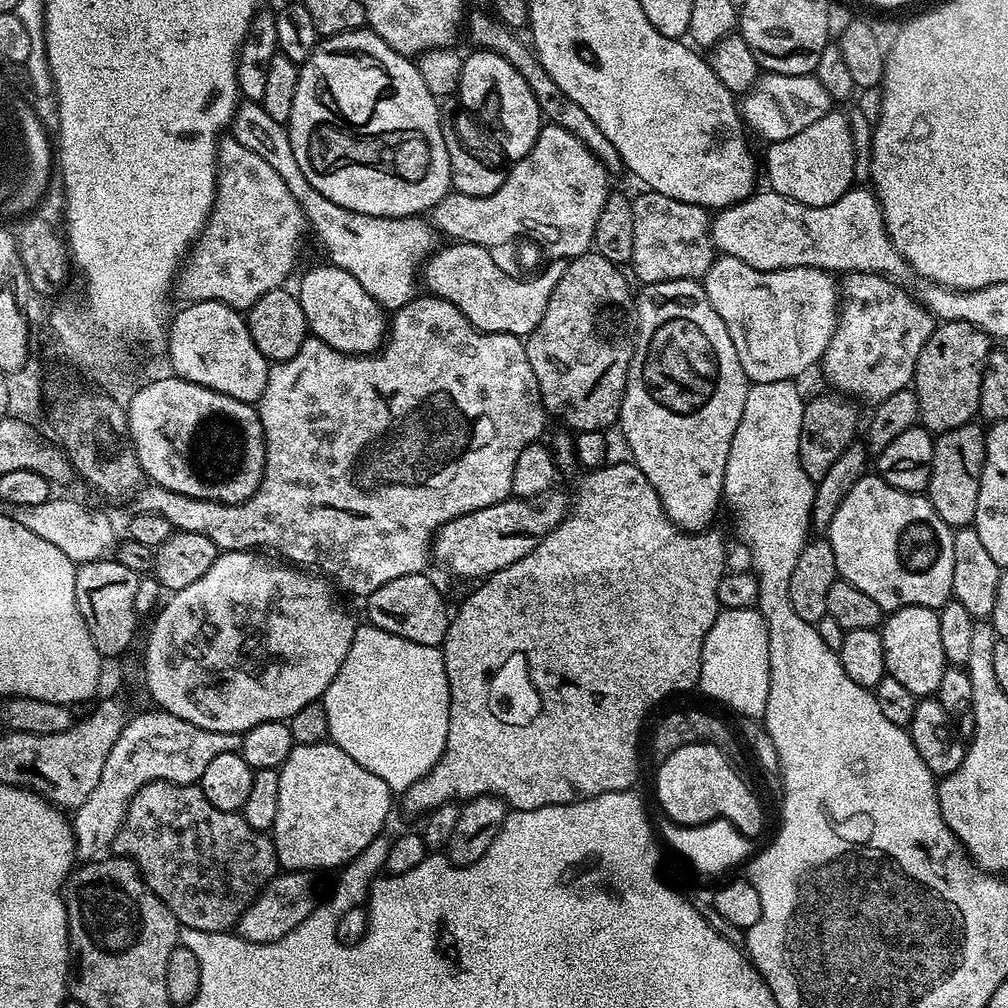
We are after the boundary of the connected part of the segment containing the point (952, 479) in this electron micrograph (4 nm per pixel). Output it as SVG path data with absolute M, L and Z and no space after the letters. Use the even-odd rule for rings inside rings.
M979 423L963 424L949 432L941 432L935 437L934 458L932 459L932 473L930 482L926 489L926 495L934 506L938 518L946 522L949 528L955 530L971 525L976 519L978 510L978 486L980 485L980 475L984 469L984 437L985 429L979 428Z

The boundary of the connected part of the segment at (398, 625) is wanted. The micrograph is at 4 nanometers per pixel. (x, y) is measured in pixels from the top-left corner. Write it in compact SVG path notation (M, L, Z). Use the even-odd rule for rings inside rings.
M415 572L402 578L394 578L378 586L378 590L367 593L366 600L368 600L367 623L418 644L439 647L443 643L448 629L450 608L448 612L448 604L444 601L443 594L432 585L428 574Z

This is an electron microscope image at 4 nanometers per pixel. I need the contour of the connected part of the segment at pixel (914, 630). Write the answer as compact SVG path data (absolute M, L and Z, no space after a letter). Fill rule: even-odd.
M906 606L891 613L883 621L880 637L884 647L884 667L887 675L898 678L910 694L928 698L936 693L946 667L941 633L938 627L939 611L926 606Z

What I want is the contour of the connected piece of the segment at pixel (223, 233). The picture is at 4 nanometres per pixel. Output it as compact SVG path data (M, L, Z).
M235 138L221 139L218 145L218 172L220 177L216 189L216 205L212 207L210 217L210 232L220 236L220 240L201 238L196 241L190 255L187 257L186 263L183 265L182 275L178 280L178 292L180 288L181 294L185 296L185 301L188 302L217 300L237 310L247 310L252 307L254 302L258 302L258 298L262 298L262 294L266 294L275 288L283 288L289 283L287 281L288 275L291 274L292 267L296 264L296 255L300 252L300 235L304 232L304 212L300 209L301 201L294 194L290 194L290 190L286 190L286 182L282 182L282 178L278 178L277 172L274 171L274 166L270 166L265 160L258 158L258 154L254 154L254 150L246 150L246 146L242 146L242 142L238 142Z

